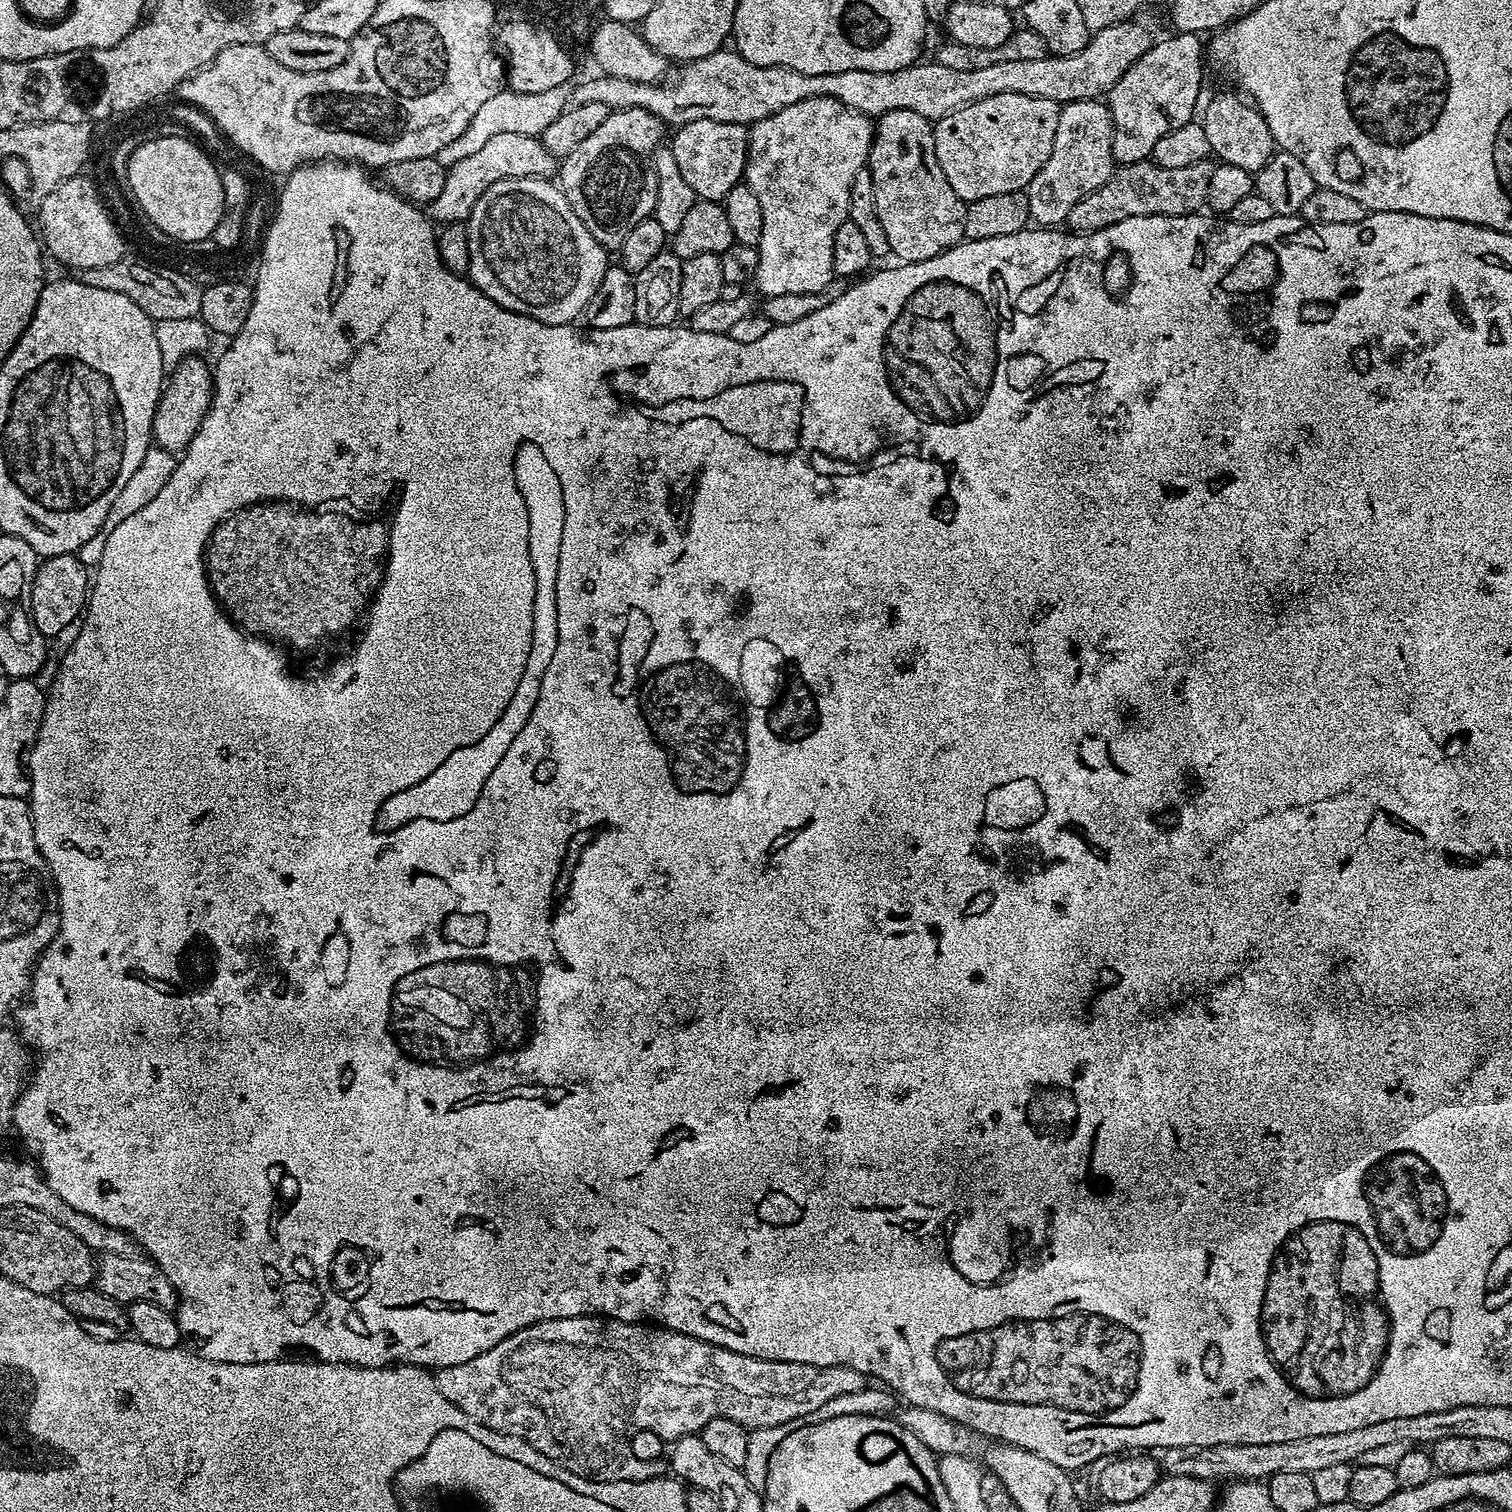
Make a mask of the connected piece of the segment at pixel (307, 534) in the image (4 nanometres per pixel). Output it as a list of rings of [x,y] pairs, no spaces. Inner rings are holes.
[[[287,502],[249,504],[248,507],[241,508],[232,516],[227,516],[212,532],[212,537],[208,539],[208,551],[206,553],[208,585],[212,588],[212,595],[220,601],[224,611],[245,632],[263,636],[273,642],[283,642],[289,649],[291,649],[290,647],[316,648],[327,636],[342,635],[355,622],[356,615],[360,611],[363,613],[373,603],[376,591],[380,589],[380,583],[384,580],[384,570],[388,563],[389,525],[385,521],[383,524],[380,520],[360,520],[355,524],[350,517],[343,516],[340,512],[328,511],[332,510],[313,510],[308,506]]]

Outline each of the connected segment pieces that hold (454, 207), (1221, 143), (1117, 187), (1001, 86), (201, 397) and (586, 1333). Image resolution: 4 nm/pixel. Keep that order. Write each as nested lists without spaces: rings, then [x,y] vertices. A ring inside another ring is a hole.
[[[498,134],[484,143],[474,154],[462,158],[462,162],[454,162],[446,174],[446,187],[438,198],[430,205],[430,216],[441,225],[458,224],[467,221],[468,215],[474,210],[474,202],[482,198],[482,194],[494,182],[513,176],[543,176],[551,177],[557,171],[558,160],[546,150],[539,138],[526,134]],[[440,220],[440,221],[439,221]]]
[[[1232,92],[1218,93],[1208,105],[1203,105],[1202,123],[1206,142],[1210,142],[1210,153],[1219,163],[1239,166],[1254,174],[1270,162],[1278,149],[1276,139],[1270,134],[1270,126],[1266,126],[1266,118],[1262,118],[1260,111],[1247,99],[1244,100],[1239,100]]]
[[[1151,159],[1117,167],[1107,182],[1098,186],[1098,190],[1086,194],[1086,198],[1070,209],[1067,227],[1079,234],[1114,226],[1114,222],[1126,222],[1126,218],[1199,213],[1206,204],[1206,186],[1210,184],[1213,167],[1211,159],[1194,162],[1194,166],[1182,166],[1178,170],[1166,170],[1166,166],[1158,166]]]
[[[1140,18],[1124,20],[1121,24],[1108,26],[1106,30],[1091,33],[1088,45],[1074,54],[1054,56],[1046,54],[1042,58],[1034,58],[1034,62],[994,62],[994,66],[982,66],[982,70],[950,70],[950,66],[942,66],[935,62],[917,62],[902,70],[875,72],[874,70],[846,70],[838,74],[802,74],[798,70],[779,68],[778,66],[758,66],[746,62],[735,50],[721,50],[714,54],[706,54],[706,58],[690,60],[679,65],[680,68],[671,73],[670,78],[658,84],[630,82],[626,78],[614,78],[603,74],[597,80],[588,80],[574,88],[575,103],[602,102],[608,109],[641,108],[650,115],[663,120],[665,125],[679,126],[686,122],[698,122],[702,118],[710,118],[714,122],[730,122],[751,126],[762,118],[770,118],[770,114],[778,114],[778,110],[786,110],[786,106],[794,106],[794,102],[802,102],[806,98],[833,96],[848,108],[869,118],[885,116],[890,110],[914,110],[914,114],[922,114],[927,120],[938,121],[946,114],[958,110],[967,104],[978,102],[982,98],[990,98],[994,94],[1026,94],[1030,98],[1050,98],[1063,106],[1071,100],[1095,100],[1112,91],[1112,87],[1150,50],[1154,43],[1154,35]]]
[[[199,355],[186,357],[179,365],[171,369],[166,387],[160,394],[160,401],[152,423],[152,438],[155,447],[165,448],[173,454],[183,453],[188,443],[198,434],[204,416],[212,406],[214,397],[214,372]]]
[[[599,1314],[539,1320],[536,1324],[531,1324],[514,1334],[510,1334],[502,1342],[498,1342],[498,1346],[490,1346],[490,1350],[486,1350],[486,1354],[478,1354],[478,1358],[470,1358],[470,1362],[435,1369],[434,1379],[438,1386],[438,1394],[442,1394],[442,1398],[446,1398],[446,1402],[458,1406],[458,1410],[462,1410],[462,1414],[474,1418],[474,1422],[478,1422],[495,1432],[500,1432],[503,1436],[522,1438],[522,1442],[534,1446],[534,1450],[538,1450],[538,1454],[546,1454],[546,1458],[550,1458],[558,1466],[570,1470],[570,1474],[598,1482],[638,1482],[639,1480],[653,1480],[656,1476],[665,1475],[666,1464],[663,1459],[639,1461],[631,1453],[628,1435],[633,1430],[650,1430],[654,1434],[658,1434],[659,1438],[665,1442],[671,1442],[683,1436],[700,1434],[711,1419],[732,1419],[747,1430],[800,1422],[811,1412],[818,1410],[818,1406],[826,1406],[826,1402],[830,1398],[834,1398],[838,1394],[854,1394],[854,1390],[862,1390],[866,1387],[865,1376],[858,1370],[846,1366],[826,1366],[823,1368],[798,1362],[759,1360],[758,1358],[750,1358],[746,1354],[738,1354],[734,1350],[726,1350],[722,1346],[714,1346],[710,1342],[702,1342],[698,1338],[687,1336],[681,1332],[672,1332],[663,1326],[653,1326],[648,1322],[631,1324],[621,1320],[610,1320]]]

